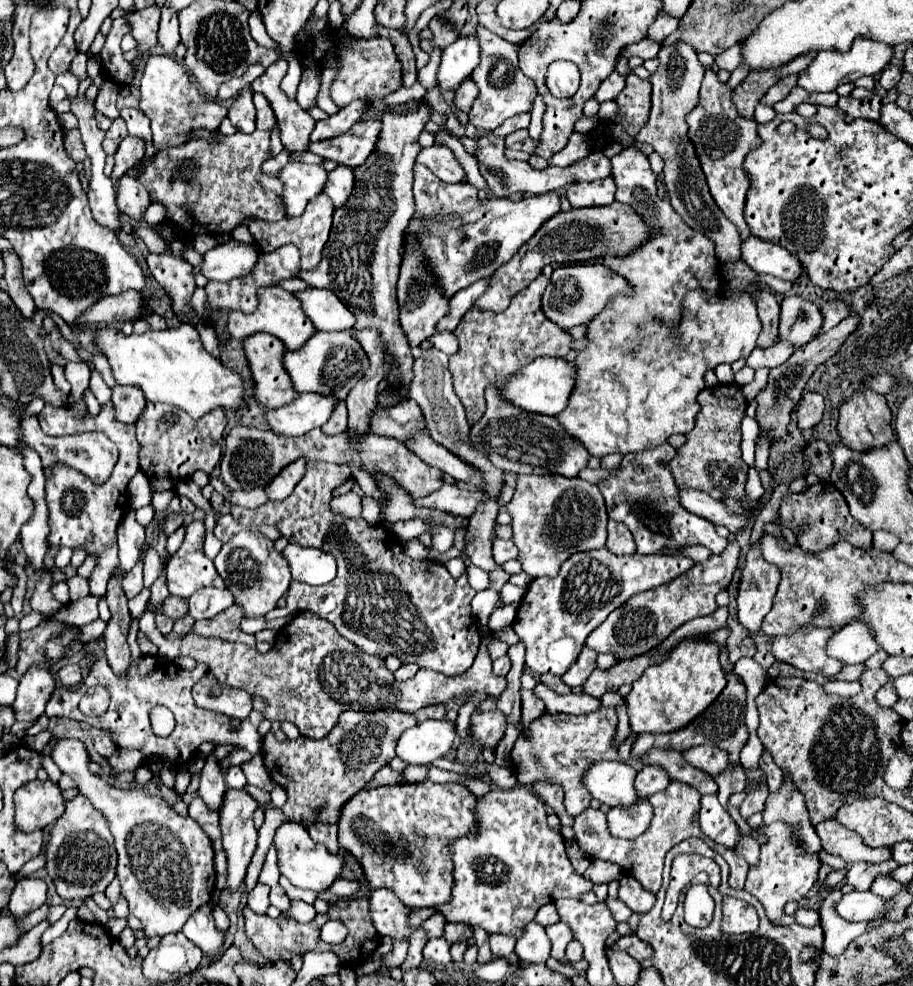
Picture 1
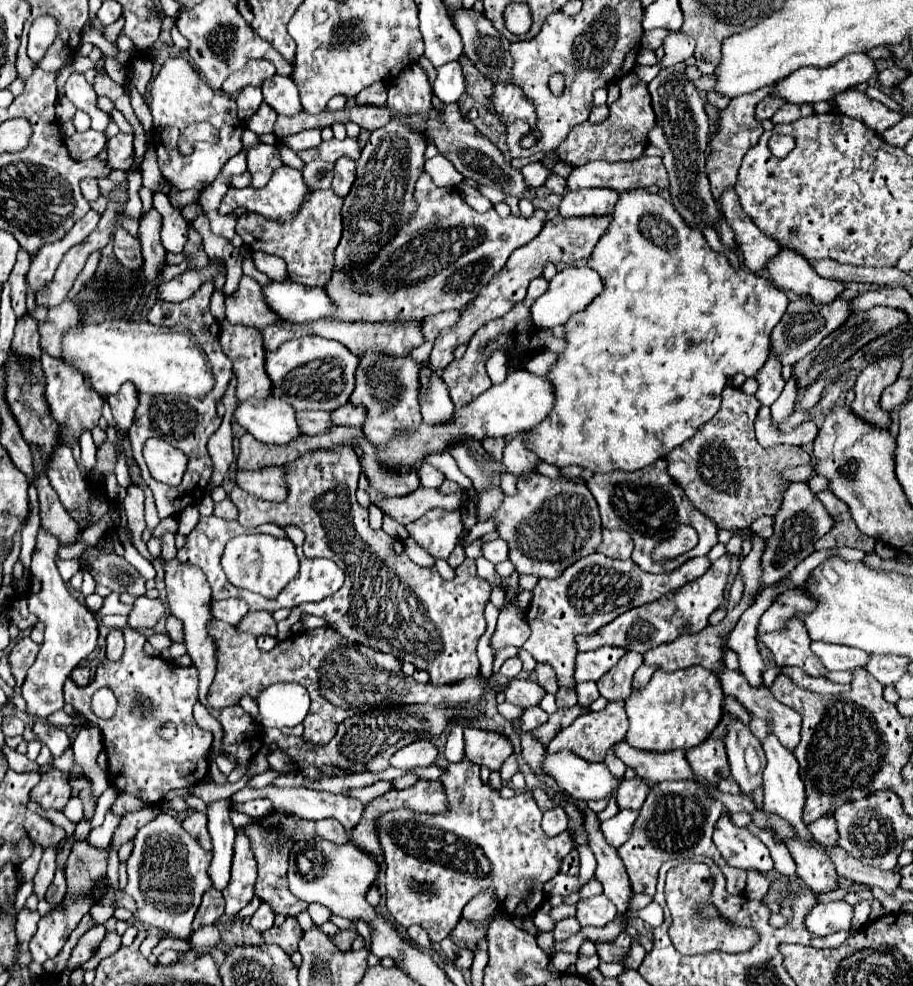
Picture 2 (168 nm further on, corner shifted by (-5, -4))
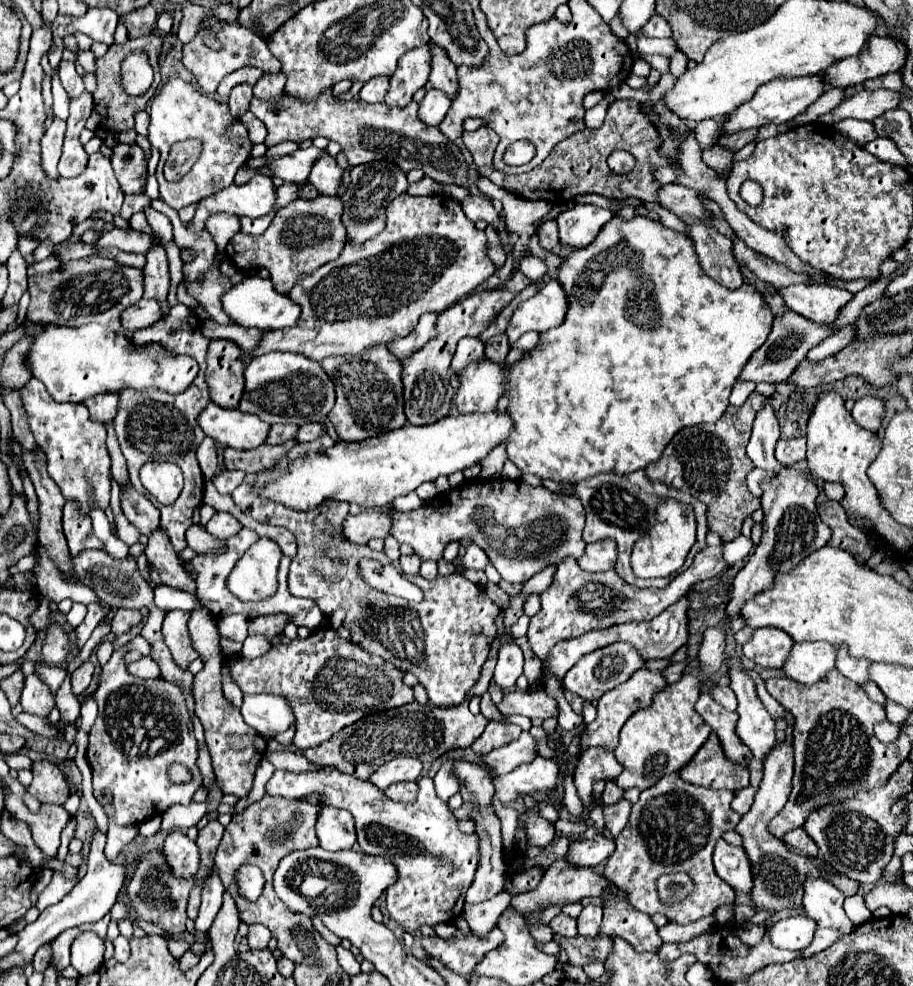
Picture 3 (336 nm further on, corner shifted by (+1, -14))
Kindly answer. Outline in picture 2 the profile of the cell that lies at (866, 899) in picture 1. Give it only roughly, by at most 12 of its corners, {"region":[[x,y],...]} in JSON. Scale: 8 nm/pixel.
{"region":[[846,900],[816,904],[804,926],[814,936],[848,930]]}

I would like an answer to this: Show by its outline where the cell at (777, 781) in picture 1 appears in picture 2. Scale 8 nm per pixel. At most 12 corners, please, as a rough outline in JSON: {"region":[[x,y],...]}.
{"region":[[752,716],[749,728],[763,742],[768,733],[767,722]]}

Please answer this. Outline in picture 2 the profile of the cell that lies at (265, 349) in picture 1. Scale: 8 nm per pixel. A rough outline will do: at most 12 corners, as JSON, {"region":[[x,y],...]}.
{"region":[[222,322],[236,398],[268,398],[260,330]]}

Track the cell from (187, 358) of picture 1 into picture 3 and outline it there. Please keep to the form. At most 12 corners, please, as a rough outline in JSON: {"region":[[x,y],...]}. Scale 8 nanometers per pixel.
{"region":[[100,324],[46,326],[28,366],[58,402],[184,392],[186,354]]}

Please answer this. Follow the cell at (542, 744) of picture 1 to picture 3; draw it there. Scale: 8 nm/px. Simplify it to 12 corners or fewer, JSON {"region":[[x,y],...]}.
{"region":[[638,670],[598,700],[598,716],[580,734],[590,746],[614,750],[624,722],[650,706],[666,682]]}

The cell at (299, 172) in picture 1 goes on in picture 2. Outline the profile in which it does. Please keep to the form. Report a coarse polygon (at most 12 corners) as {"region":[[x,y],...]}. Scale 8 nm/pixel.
{"region":[[282,166],[264,188],[230,188],[218,212],[234,204],[290,220],[310,188],[300,170]]}

